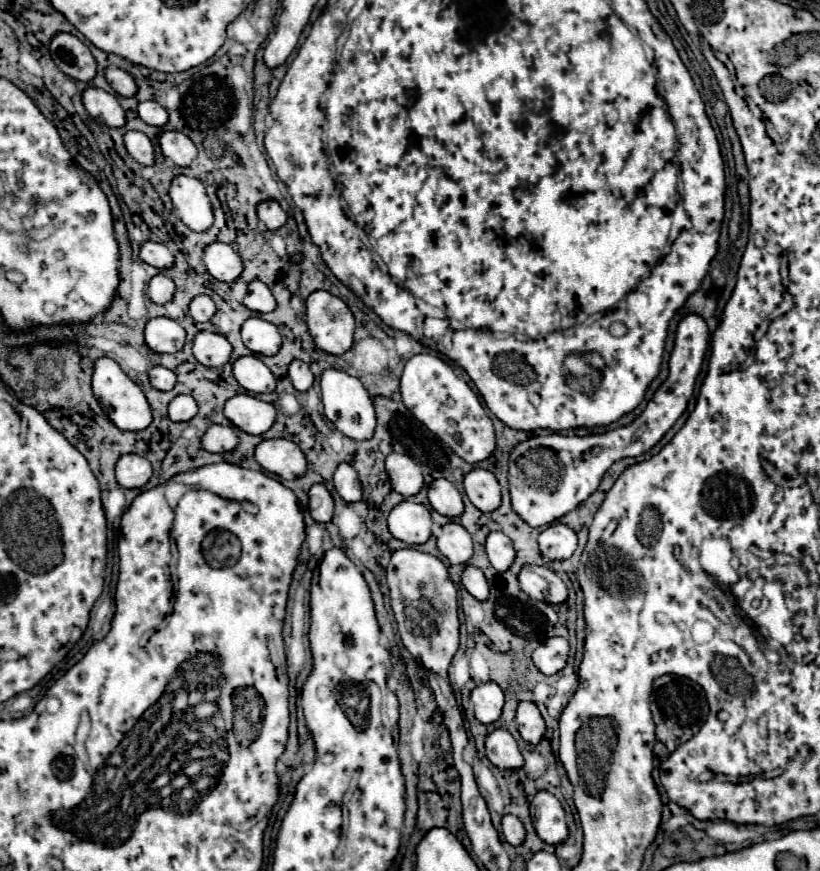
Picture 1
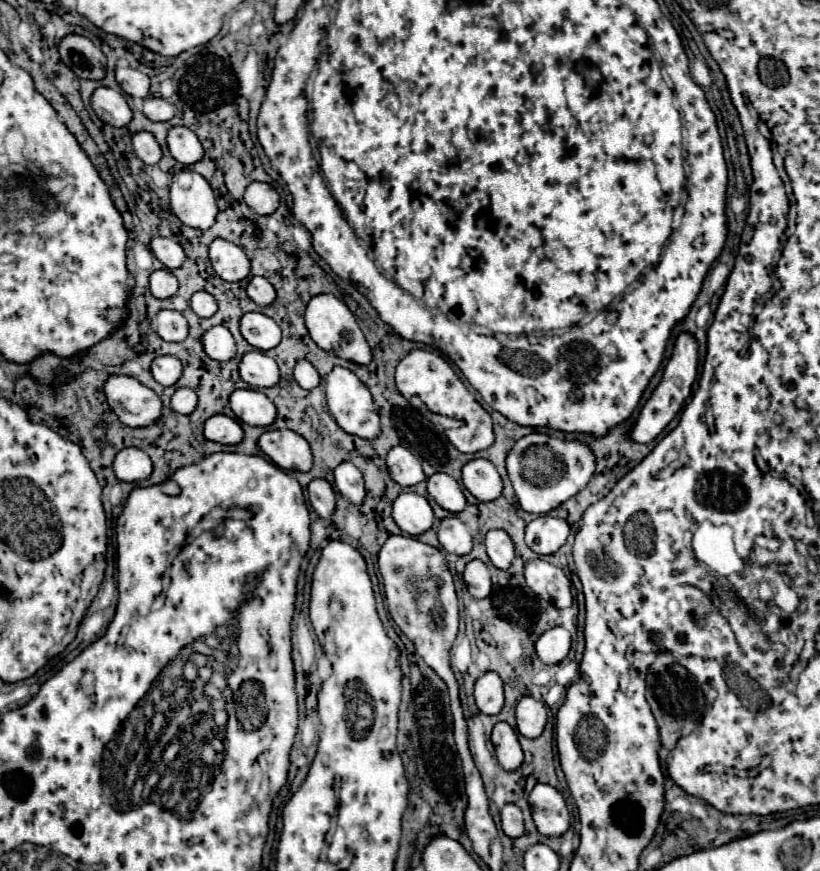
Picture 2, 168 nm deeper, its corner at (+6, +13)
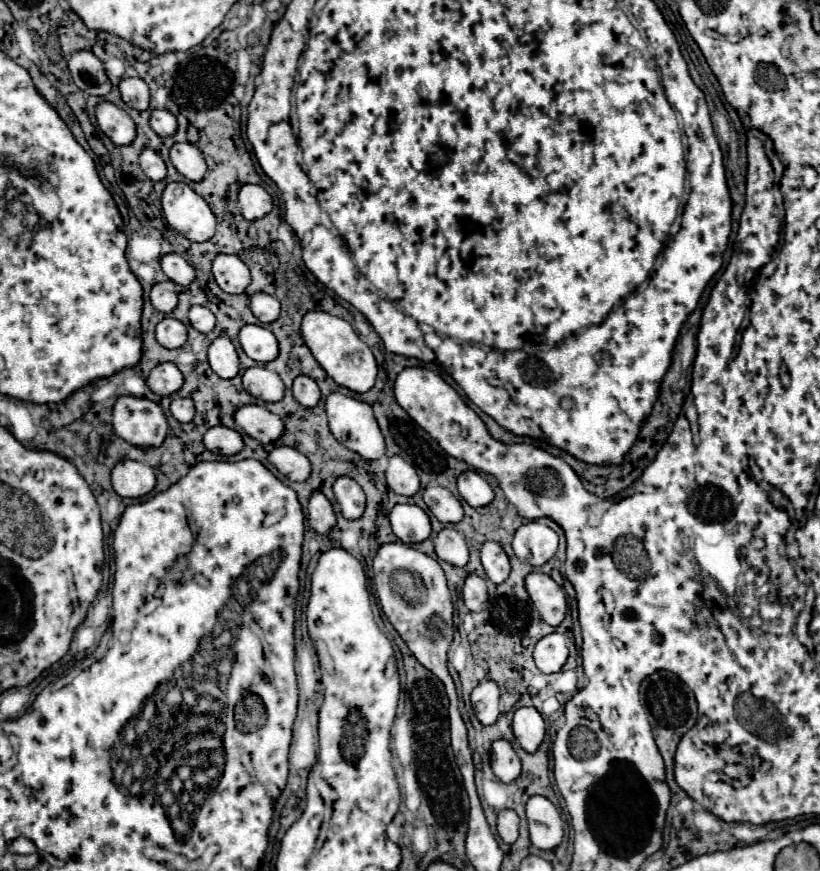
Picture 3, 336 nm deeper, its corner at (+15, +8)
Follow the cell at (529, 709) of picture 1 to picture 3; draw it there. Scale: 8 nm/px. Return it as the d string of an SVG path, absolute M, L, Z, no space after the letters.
M520 707L514 713L512 727L514 727L514 735L524 751L534 753L542 745L544 735L546 735L546 725L544 725L542 715L534 707Z

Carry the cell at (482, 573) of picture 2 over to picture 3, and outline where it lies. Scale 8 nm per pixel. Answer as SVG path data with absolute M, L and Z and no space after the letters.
M468 575L466 583L462 587L462 597L466 607L472 613L478 613L484 609L484 603L488 601L488 589L486 589L486 581L480 579L478 575Z

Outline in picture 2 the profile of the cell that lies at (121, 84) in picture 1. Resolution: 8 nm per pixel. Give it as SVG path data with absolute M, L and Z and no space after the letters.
M115 68L115 78L119 82L119 86L123 88L123 92L127 92L133 98L147 98L149 96L149 78L135 70L135 68Z

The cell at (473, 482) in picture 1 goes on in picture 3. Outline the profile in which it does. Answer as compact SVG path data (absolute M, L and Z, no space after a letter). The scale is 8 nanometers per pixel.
M464 471L458 477L458 493L474 509L488 505L494 499L492 487L478 471Z

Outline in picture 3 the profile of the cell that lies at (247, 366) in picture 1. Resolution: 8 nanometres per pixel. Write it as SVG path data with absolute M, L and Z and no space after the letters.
M260 365L246 369L246 373L242 375L242 383L250 395L254 395L256 399L262 399L262 401L280 401L286 391L280 375L268 371L266 367L260 367Z

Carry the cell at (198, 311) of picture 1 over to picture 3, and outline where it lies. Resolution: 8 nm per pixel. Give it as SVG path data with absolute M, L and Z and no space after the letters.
M194 305L188 313L190 317L190 323L196 331L200 333L210 333L214 327L216 327L216 317L212 315L212 311L204 305Z

